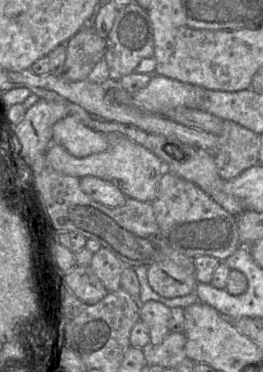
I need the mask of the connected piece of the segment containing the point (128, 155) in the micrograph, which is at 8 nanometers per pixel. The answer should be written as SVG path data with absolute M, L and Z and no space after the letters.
M123 135L108 136L110 143L107 150L89 155L84 158L74 157L62 145L52 143L46 152L46 160L48 164L59 173L77 177L79 179L85 176L98 177L118 187L127 198L132 198L141 202L151 203L156 197L161 176L165 171L164 164L152 152L150 152L140 144L130 140L129 138Z

